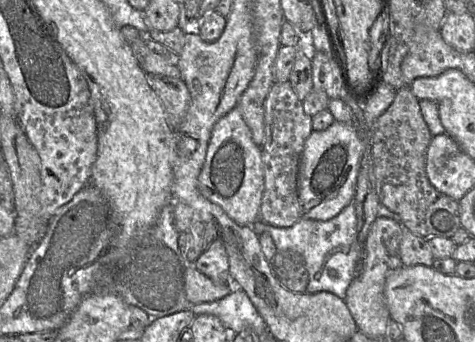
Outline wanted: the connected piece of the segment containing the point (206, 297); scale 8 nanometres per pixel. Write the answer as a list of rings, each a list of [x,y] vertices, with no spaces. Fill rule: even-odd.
[[[190,264],[184,269],[184,289],[190,305],[197,305],[223,298],[236,288],[215,284]]]

